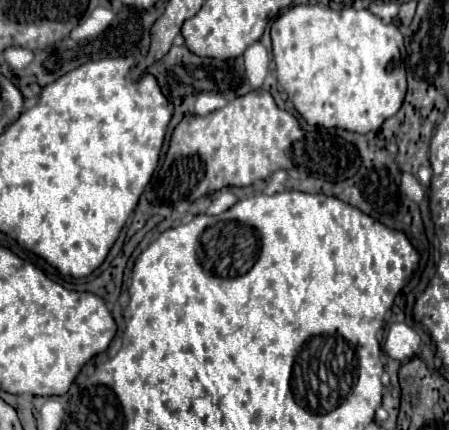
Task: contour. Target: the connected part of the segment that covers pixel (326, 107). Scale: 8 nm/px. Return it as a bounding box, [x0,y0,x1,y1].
[270,4,407,134]

